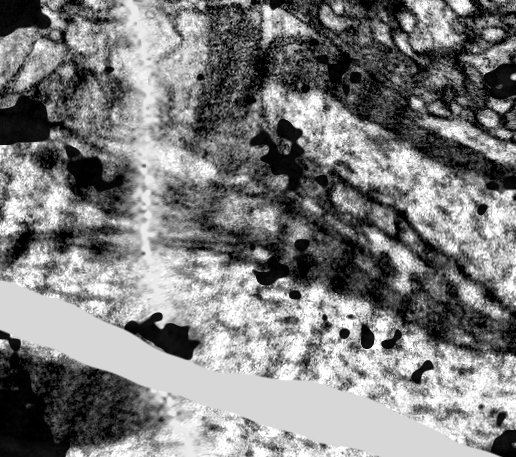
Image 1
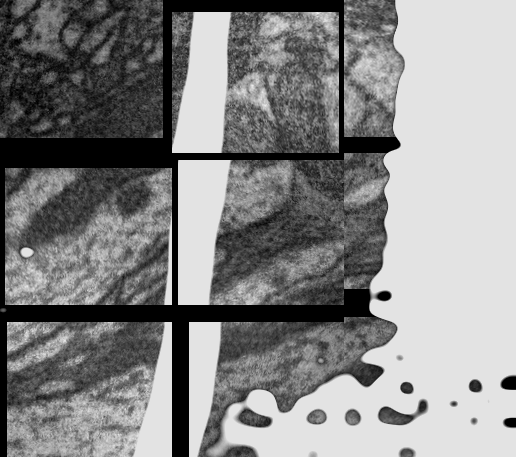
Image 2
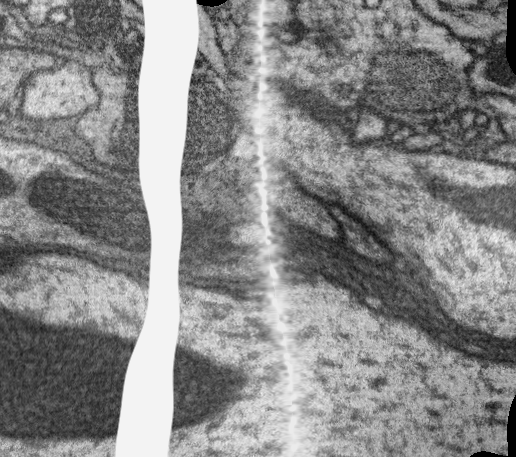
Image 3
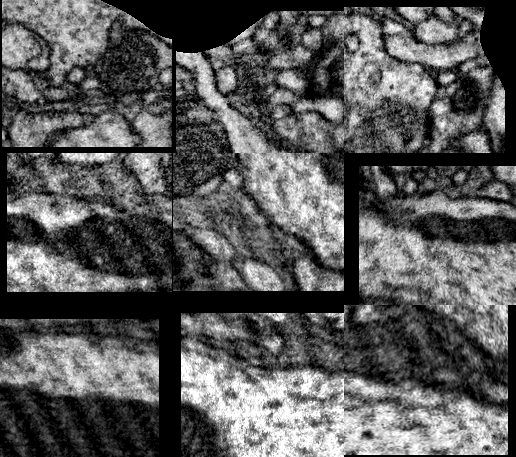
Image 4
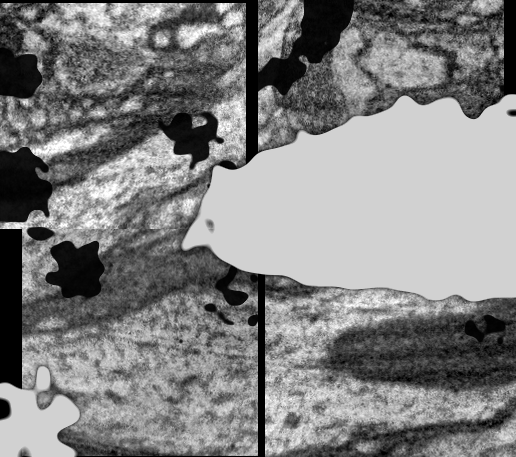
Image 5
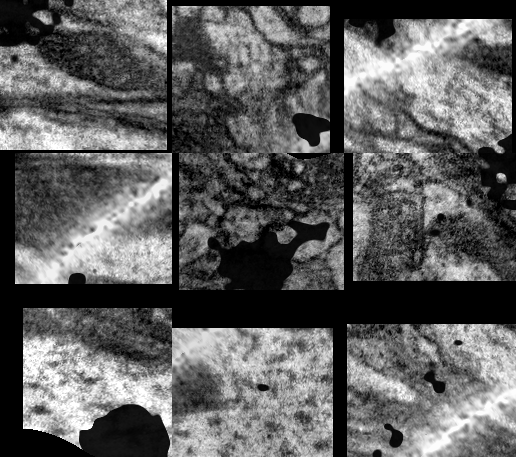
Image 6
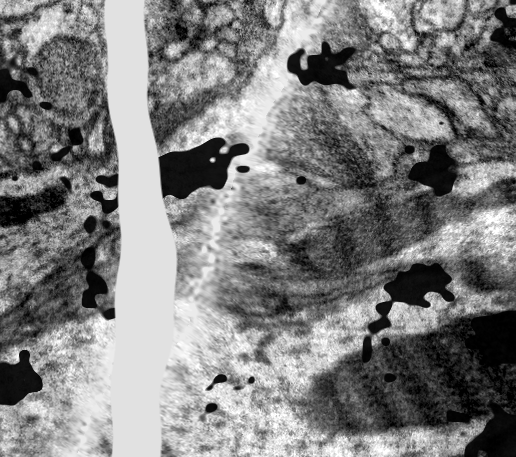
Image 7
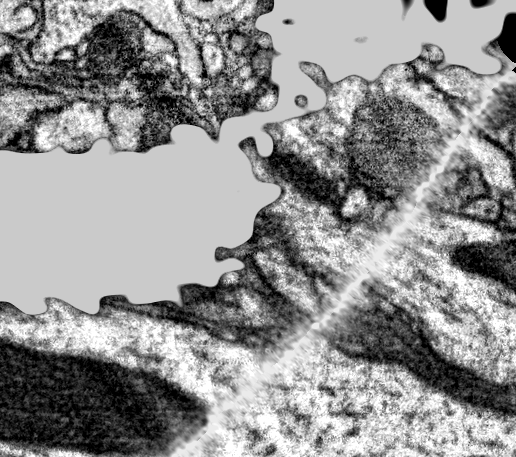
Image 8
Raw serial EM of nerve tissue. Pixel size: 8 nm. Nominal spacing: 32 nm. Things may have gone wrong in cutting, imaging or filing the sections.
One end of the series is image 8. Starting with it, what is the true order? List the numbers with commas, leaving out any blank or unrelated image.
8, 3, 7, 4, 5, 6, 1, 2

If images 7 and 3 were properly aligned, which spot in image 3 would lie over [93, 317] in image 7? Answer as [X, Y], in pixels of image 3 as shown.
[376, 316]

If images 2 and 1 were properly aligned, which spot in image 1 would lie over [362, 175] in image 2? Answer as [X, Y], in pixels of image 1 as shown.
[171, 134]

